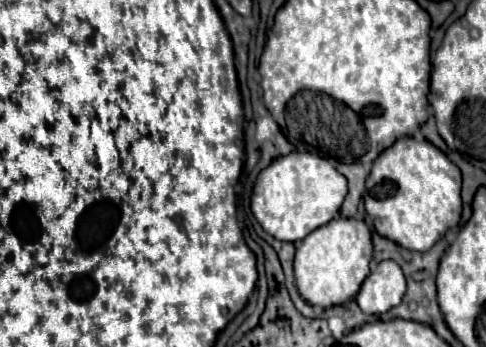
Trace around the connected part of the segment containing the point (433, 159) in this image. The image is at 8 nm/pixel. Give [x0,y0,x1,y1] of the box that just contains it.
[363,138,461,252]

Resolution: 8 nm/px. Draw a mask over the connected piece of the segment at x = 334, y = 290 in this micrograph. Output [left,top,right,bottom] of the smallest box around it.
[295,218,373,308]

